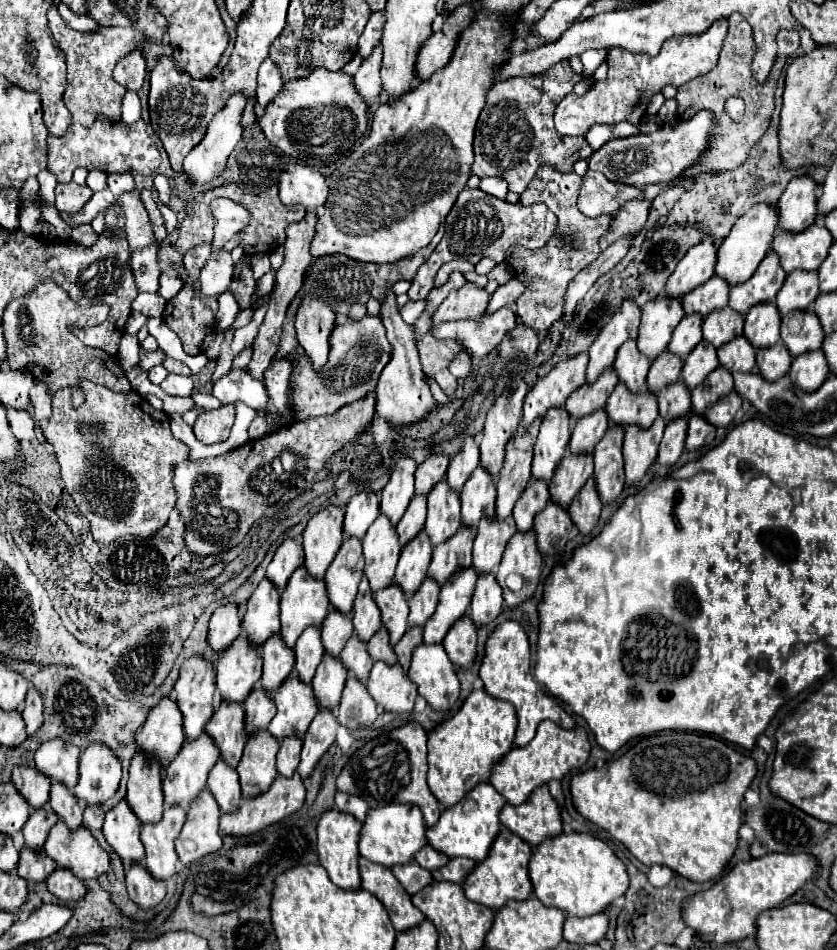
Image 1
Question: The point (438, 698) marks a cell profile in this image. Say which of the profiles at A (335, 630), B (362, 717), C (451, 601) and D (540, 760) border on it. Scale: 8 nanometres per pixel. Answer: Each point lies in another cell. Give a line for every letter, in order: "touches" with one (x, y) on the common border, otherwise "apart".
A: apart
B: apart
C: touches (431, 644)
D: apart

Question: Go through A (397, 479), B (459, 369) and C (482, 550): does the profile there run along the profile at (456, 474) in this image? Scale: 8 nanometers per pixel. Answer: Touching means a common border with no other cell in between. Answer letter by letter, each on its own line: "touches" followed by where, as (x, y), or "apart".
A: apart
B: apart
C: apart

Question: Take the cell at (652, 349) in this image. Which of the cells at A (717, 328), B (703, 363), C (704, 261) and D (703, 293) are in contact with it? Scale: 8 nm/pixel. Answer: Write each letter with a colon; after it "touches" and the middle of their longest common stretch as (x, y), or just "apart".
A: apart
B: apart
C: touches (671, 297)
D: touches (682, 307)

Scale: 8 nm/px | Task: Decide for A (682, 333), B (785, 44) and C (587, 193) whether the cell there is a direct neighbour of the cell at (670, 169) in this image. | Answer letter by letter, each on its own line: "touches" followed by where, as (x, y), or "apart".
A: apart
B: touches (709, 138)
C: touches (615, 181)

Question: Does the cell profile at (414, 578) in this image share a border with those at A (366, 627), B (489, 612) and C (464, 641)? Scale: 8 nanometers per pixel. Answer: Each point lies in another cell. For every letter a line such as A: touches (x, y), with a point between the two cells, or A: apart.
A: apart
B: apart
C: apart

